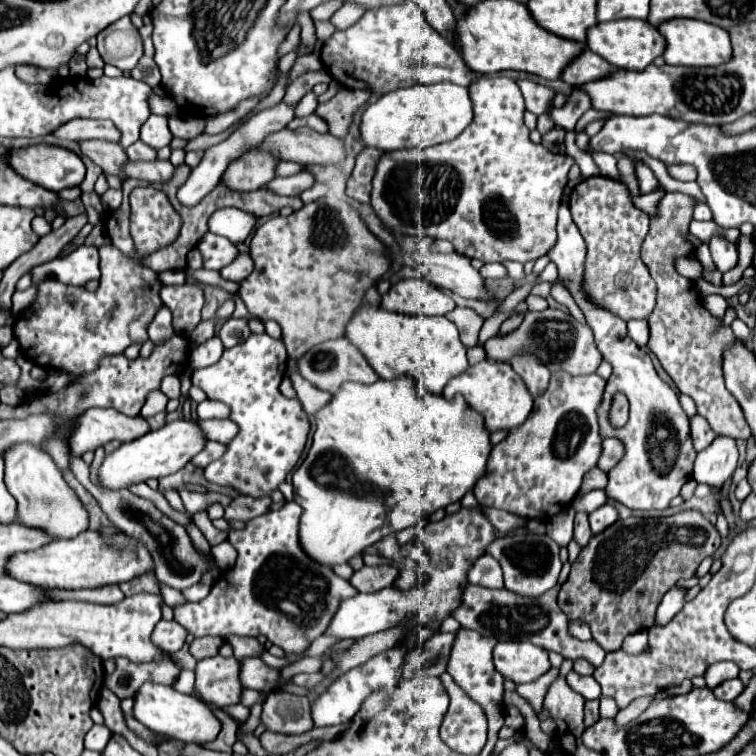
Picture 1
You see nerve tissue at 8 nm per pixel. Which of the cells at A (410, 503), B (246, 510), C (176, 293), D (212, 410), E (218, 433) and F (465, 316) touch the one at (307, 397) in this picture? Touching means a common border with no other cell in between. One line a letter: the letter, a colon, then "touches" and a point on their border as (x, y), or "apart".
A: touches (322, 406)
B: apart
C: apart
D: apart
E: apart
F: apart

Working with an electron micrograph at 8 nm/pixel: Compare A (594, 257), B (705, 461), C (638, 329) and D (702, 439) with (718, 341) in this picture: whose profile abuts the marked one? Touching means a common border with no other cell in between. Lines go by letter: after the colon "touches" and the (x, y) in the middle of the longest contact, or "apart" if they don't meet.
A: touches (648, 270)
B: touches (727, 436)
C: touches (648, 333)
D: touches (708, 423)

